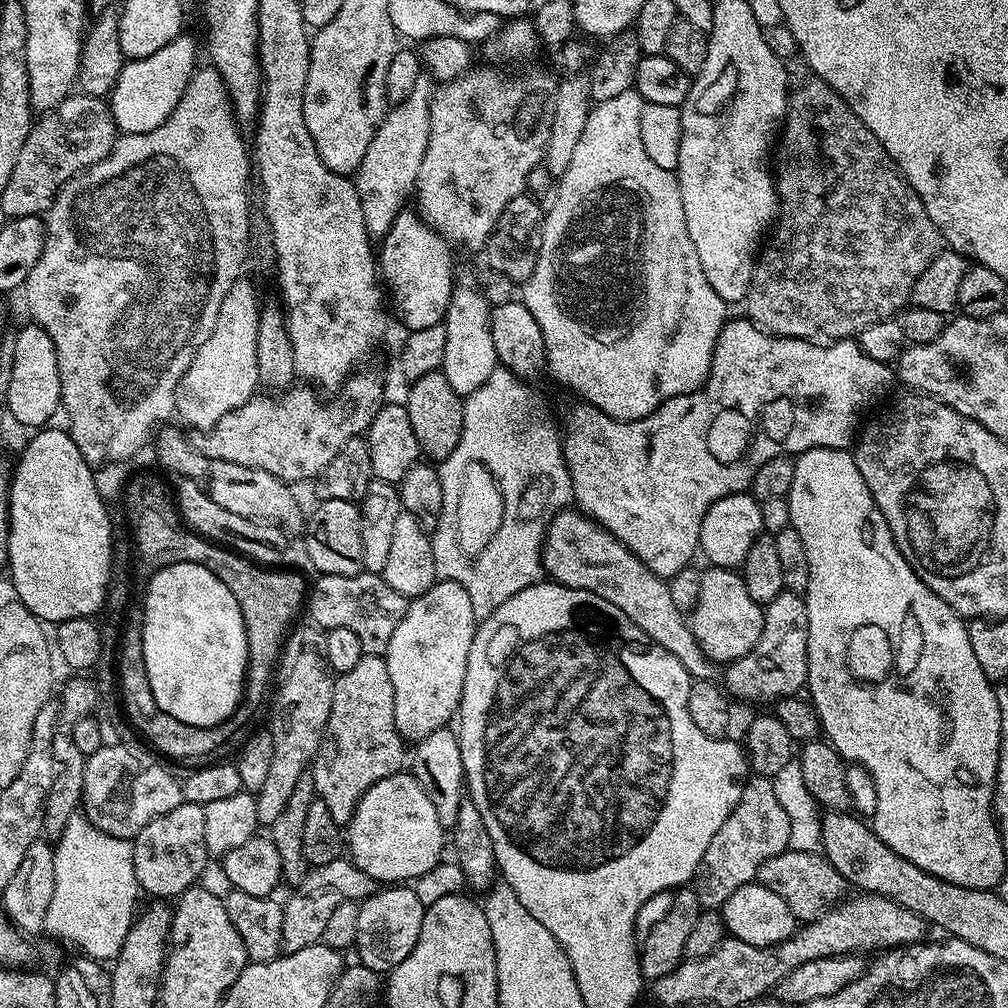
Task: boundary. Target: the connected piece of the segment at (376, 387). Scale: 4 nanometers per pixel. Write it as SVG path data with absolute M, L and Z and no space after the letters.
M364 371L349 376L333 395L337 396L325 404L308 386L293 386L281 391L277 400L272 394L257 394L238 406L238 410L222 414L213 428L193 431L192 444L206 454L206 458L254 466L254 470L266 470L266 474L274 474L274 478L285 482L315 481L350 438L367 433L376 411L382 406L384 384L379 374Z

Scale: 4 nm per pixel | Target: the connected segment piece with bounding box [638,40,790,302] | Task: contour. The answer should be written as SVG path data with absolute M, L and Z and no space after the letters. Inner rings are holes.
M708 40L706 62L702 62L702 70L695 73L692 89L688 91L683 104L675 108L644 103L642 114L638 118L638 130L642 133L642 147L646 149L646 155L656 165L662 166L662 170L670 170L676 174L676 181L680 184L682 194L682 210L686 214L686 230L690 230L690 242L694 242L694 250L698 250L698 262L702 262L702 274L706 274L706 282L714 286L714 294L718 294L718 298L722 298L725 302L743 301L747 297L762 241L769 235L778 216L776 181L773 169L770 167L770 157L773 155L774 145L777 143L778 133L784 122L784 114L788 111L790 89L784 63L785 61L776 56L760 56L760 52L756 52L756 56L748 56L748 52L744 52L744 44L716 44L716 40Z

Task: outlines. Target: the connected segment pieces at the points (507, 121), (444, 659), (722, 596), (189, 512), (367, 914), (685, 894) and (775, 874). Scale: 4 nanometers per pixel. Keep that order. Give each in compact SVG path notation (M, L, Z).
M476 68L464 73L457 80L449 80L443 85L444 88L435 93L432 97L432 109L430 110L430 138L426 142L426 154L422 154L422 166L418 166L418 178L414 189L414 204L418 209L418 215L428 227L434 229L438 235L444 237L449 245L465 244L468 248L483 249L488 243L490 234L494 230L494 226L498 222L498 214L502 214L502 210L506 210L506 206L510 202L514 202L514 198L525 195L528 187L528 175L530 170L541 167L544 159L544 151L548 145L550 138L550 126L554 118L554 110L552 109L552 96L555 93L557 81L551 80L548 76L536 72L533 76L516 76L513 80L507 80L504 76L499 76L492 68Z
M437 579L433 588L409 603L406 618L398 622L384 656L390 670L390 683L394 686L394 722L405 741L418 742L426 738L426 734L434 734L434 730L449 727L453 723L460 711L462 686L466 682L466 662L477 623L470 606L470 594L466 594L466 590L453 580Z
M705 567L698 602L690 613L692 633L708 659L717 666L733 664L742 654L750 654L762 638L764 608L746 591L746 582L739 571L731 568Z
M181 479L174 494L174 504L178 516L189 529L206 540L215 541L219 545L235 550L243 557L263 566L279 565L284 551L288 548L289 537L283 528L274 524L253 522L238 514L230 514L230 510L222 510L214 498L210 498L198 486L198 482Z
M384 886L373 896L359 901L358 910L358 934L354 945L354 952L357 952L359 963L365 964L370 970L387 974L393 972L406 957L410 950L414 950L414 942L418 942L418 934L422 931L422 918L424 917L425 906L418 900L418 894L412 886Z
M688 886L662 890L647 900L642 910L638 910L636 953L640 959L640 975L645 981L651 982L662 978L662 974L670 974L670 970L677 968L685 959L686 937L701 911L695 891Z
M789 850L782 854L774 854L772 858L766 858L766 862L762 862L756 880L762 886L774 890L774 894L778 894L778 898L782 898L786 906L790 906L790 910L800 922L807 922L821 916L846 892L842 874L838 874L838 870L834 870L832 863L820 852Z

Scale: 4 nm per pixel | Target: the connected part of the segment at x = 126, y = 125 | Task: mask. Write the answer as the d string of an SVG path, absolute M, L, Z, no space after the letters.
M189 34L174 38L174 42L166 42L162 50L150 54L150 58L128 60L118 74L118 82L110 93L110 107L117 129L124 134L146 134L146 130L158 130L170 114L174 114L174 106L186 94L186 86L196 73L196 40Z

